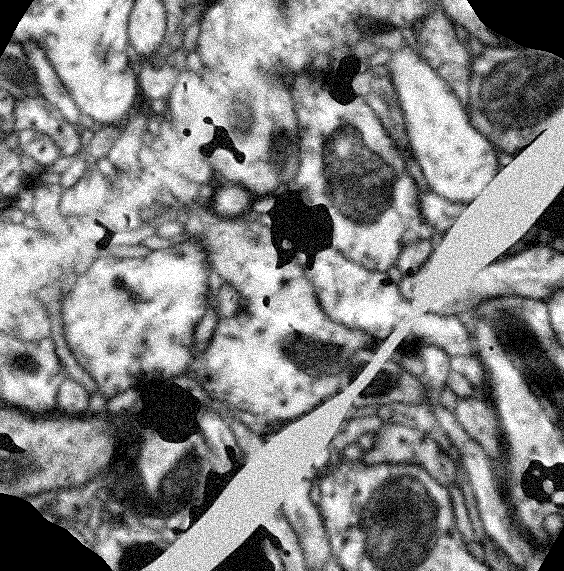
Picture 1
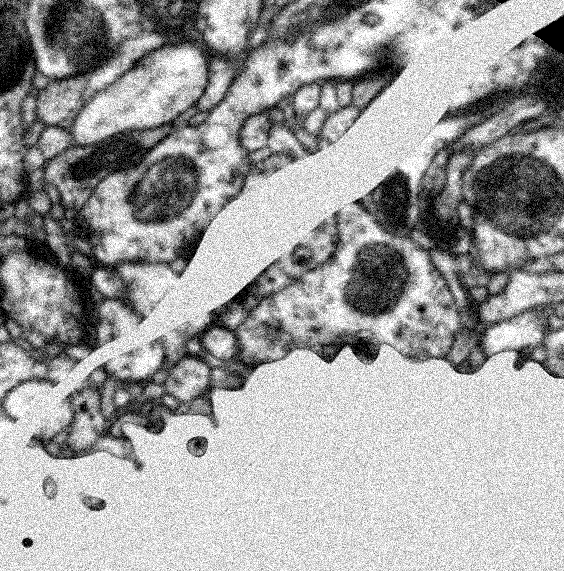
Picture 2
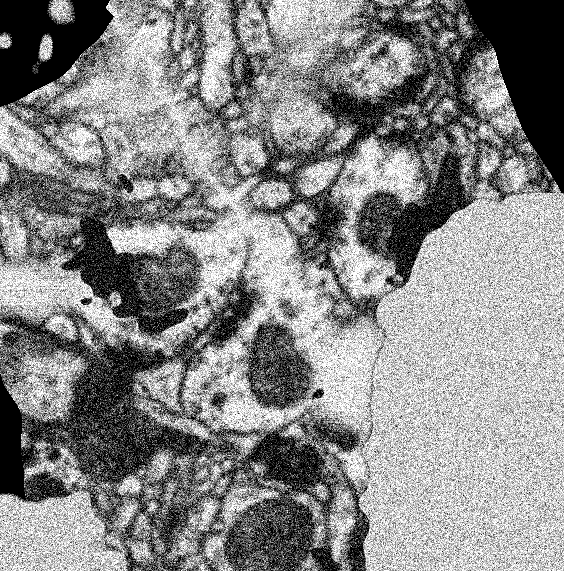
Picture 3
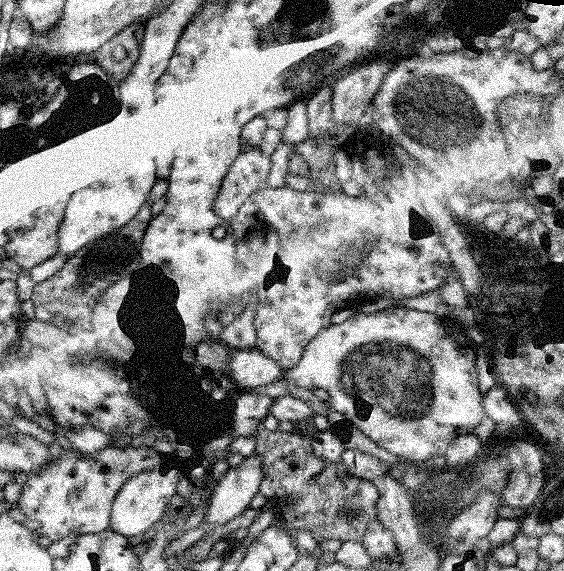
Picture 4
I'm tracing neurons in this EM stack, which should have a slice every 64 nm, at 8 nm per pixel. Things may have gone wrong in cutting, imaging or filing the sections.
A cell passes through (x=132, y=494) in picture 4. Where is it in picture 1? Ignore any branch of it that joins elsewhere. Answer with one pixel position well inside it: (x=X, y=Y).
(x=146, y=26)

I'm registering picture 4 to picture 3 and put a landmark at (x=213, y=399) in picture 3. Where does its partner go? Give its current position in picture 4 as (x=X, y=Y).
(x=421, y=255)

